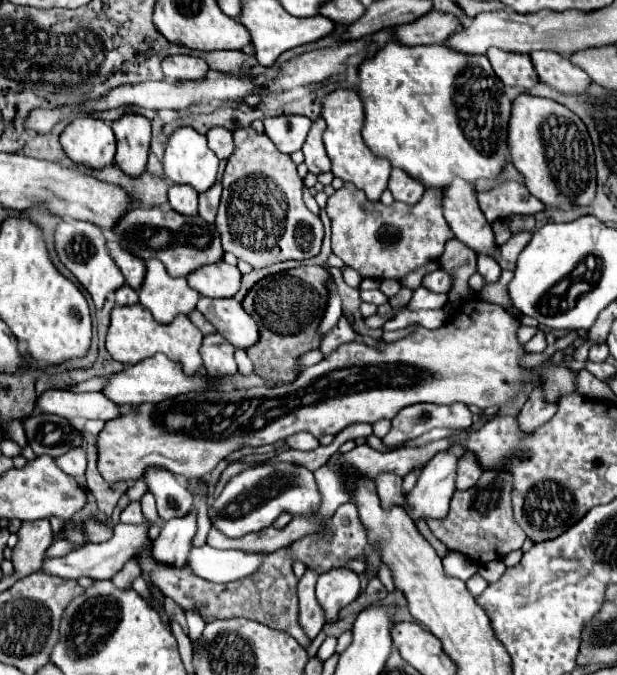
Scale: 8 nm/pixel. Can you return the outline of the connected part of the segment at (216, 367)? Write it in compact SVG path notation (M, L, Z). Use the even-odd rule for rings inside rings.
M219 333L203 337L201 357L209 373L237 373L235 347L229 341L225 341L225 337L221 337Z

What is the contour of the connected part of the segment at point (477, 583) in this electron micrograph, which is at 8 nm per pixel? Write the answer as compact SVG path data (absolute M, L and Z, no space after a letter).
M475 573L475 575L467 581L467 587L469 587L469 591L471 591L473 597L479 597L479 595L485 591L487 585L489 585L489 583L487 583L479 573Z

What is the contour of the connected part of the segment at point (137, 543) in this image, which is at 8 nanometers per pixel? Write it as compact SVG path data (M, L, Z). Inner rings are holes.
M145 519L145 523L139 525L129 525L129 523L119 523L117 529L113 529L113 537L109 541L103 543L87 543L75 551L71 551L65 557L57 557L57 559L45 559L43 563L43 571L45 573L53 573L59 575L63 579L79 579L79 577L91 577L91 579L111 579L115 573L121 571L121 567L137 557L149 543L149 527L151 523Z

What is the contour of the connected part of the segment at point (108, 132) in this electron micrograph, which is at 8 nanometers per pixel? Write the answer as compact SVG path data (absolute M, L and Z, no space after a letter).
M95 117L73 119L61 133L61 145L73 163L93 169L113 163L115 157L113 129Z

